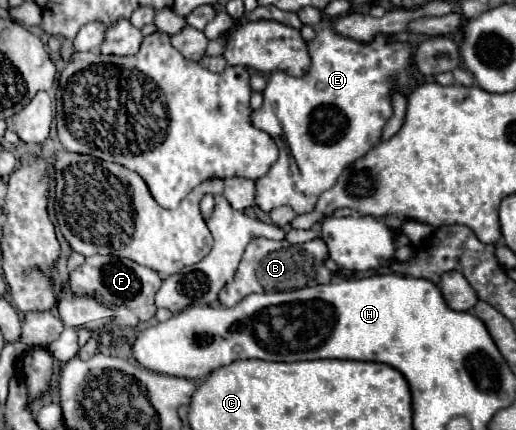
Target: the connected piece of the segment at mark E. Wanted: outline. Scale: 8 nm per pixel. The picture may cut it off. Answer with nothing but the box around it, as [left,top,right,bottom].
[251,20,411,214]

